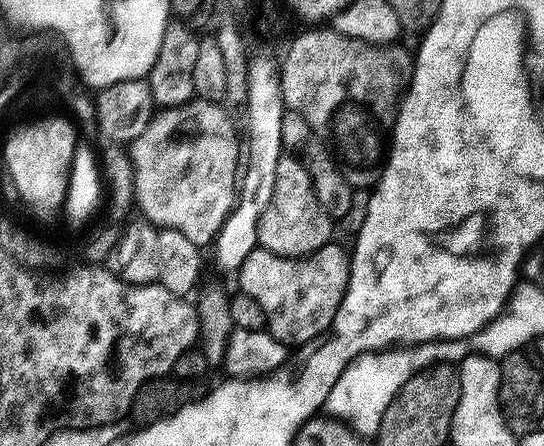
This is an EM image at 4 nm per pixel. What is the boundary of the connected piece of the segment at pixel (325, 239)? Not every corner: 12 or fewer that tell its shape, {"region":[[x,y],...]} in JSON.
{"region":[[273,173],[254,215],[261,248],[305,259],[337,220],[308,174]]}

